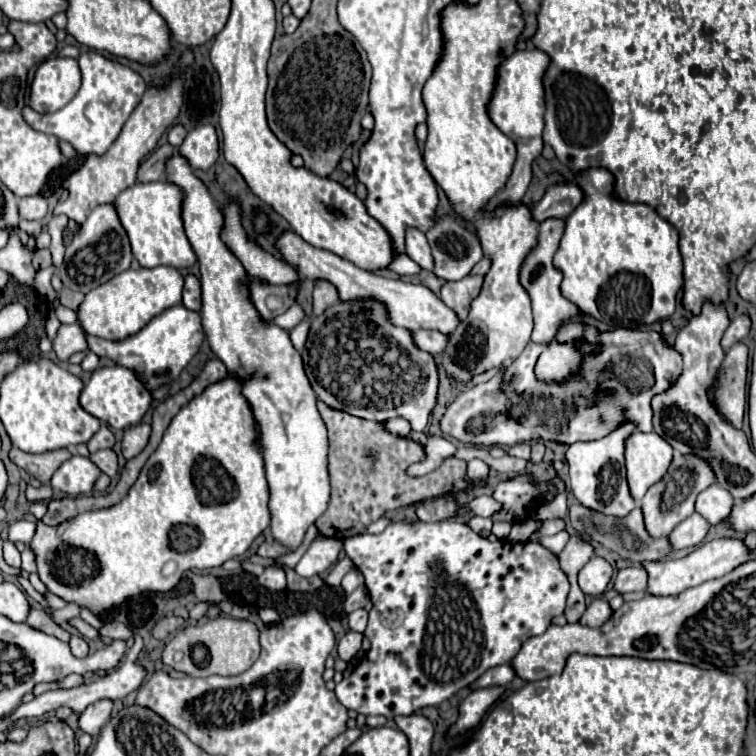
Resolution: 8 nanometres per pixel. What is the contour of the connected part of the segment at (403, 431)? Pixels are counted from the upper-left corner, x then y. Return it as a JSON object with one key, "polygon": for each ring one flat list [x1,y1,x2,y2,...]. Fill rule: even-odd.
{"polygon":[[400,417,382,421,382,427,384,427,386,431,390,431,392,435,402,435,402,437,406,437,406,435,410,433,410,425,408,425,408,421,404,421,404,419,400,419]]}

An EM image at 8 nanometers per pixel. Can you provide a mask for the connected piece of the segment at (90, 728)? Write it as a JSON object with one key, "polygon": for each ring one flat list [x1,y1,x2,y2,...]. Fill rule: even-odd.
{"polygon":[[100,699,96,703,92,703,82,715,80,715,80,727,84,733,96,735,100,733,100,729,108,723,112,711,112,701,110,699]]}

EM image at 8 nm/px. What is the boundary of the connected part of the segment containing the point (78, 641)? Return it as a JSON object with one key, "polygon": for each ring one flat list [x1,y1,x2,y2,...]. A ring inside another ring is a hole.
{"polygon":[[74,635,70,639,70,649,72,649,72,653,76,657,86,657,88,655,88,643,82,637,78,637,78,635]]}

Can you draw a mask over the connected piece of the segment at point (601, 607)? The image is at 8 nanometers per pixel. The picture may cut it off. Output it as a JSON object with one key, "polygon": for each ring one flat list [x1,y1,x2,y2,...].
{"polygon":[[596,599,596,601,592,601,592,603,588,605,588,609,586,609,586,613,582,615,580,623,586,625,586,627,602,627,602,625,610,619,612,613,614,613,614,611,610,609,610,605,608,605,606,599]]}

